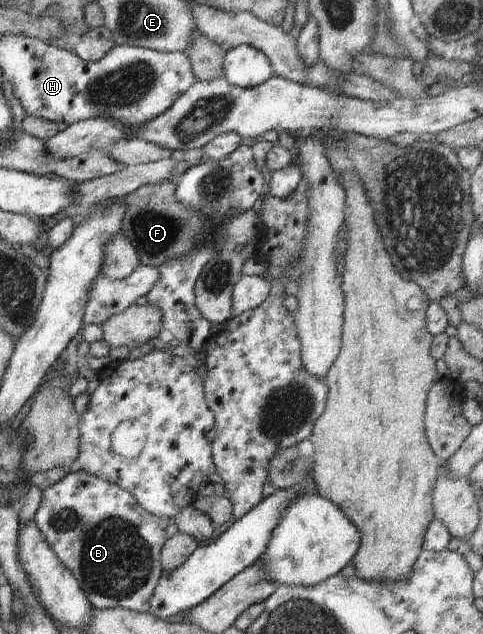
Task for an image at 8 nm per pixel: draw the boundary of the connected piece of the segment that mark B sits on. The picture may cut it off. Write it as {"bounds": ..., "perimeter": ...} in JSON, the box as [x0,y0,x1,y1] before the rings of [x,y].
{"bounds":[33,471,172,612],"perimeter":[[[78,471],[68,474],[50,488],[43,488],[42,502],[33,522],[56,558],[76,578],[92,607],[150,612],[150,598],[163,574],[161,549],[167,542],[165,529],[172,519],[153,516],[120,486]]]}

